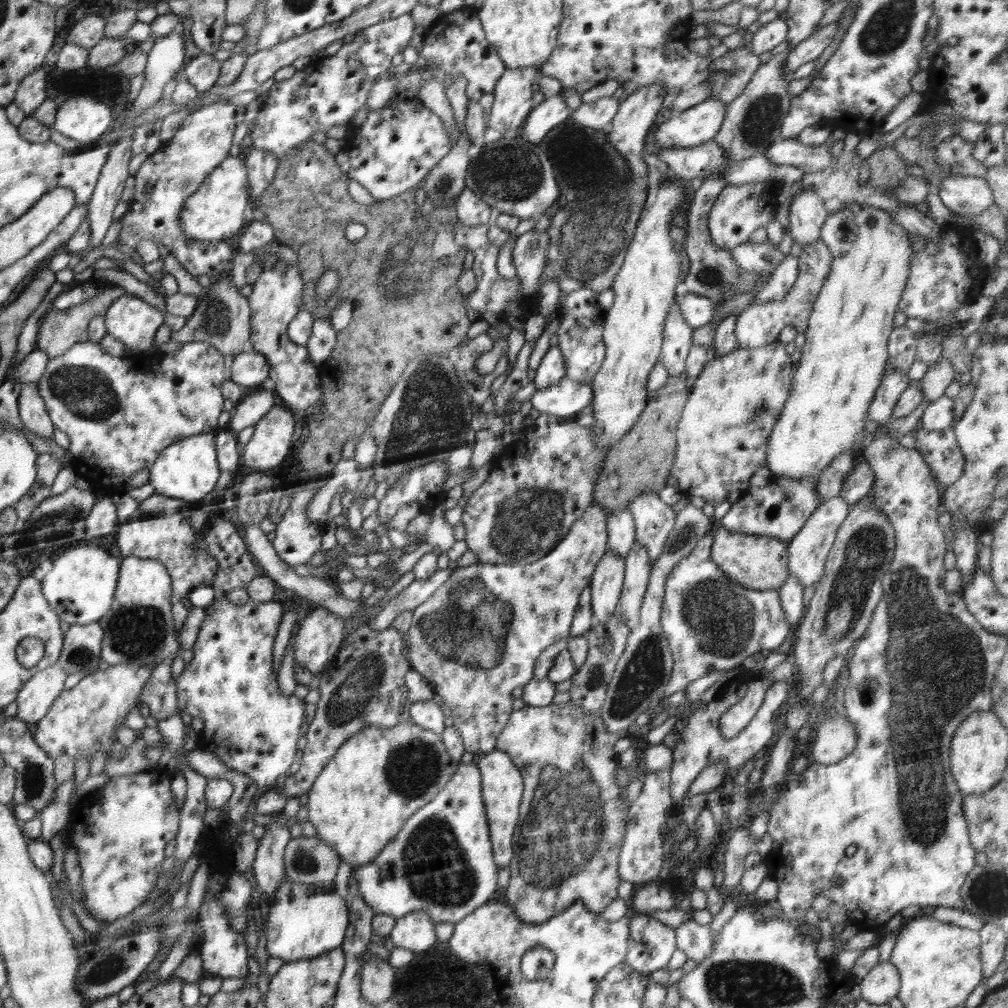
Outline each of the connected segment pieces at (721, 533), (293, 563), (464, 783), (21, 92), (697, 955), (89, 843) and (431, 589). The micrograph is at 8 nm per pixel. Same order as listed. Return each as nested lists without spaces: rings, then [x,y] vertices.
[[[716,526],[717,534],[711,547],[713,564],[726,574],[732,583],[756,590],[777,590],[789,576],[788,541],[763,535],[742,535]]]
[[[327,482],[316,483],[297,483],[292,487],[292,496],[290,496],[290,508],[283,514],[281,522],[274,532],[276,538],[271,542],[276,553],[282,561],[288,563],[288,567],[296,568],[300,564],[308,564],[314,553],[316,553],[322,545],[322,536],[326,532],[324,515],[317,522],[311,522],[308,516],[308,508],[312,500],[317,496],[318,492],[326,485]]]
[[[475,758],[460,762],[452,778],[428,804],[412,814],[396,837],[380,850],[378,857],[354,868],[358,890],[374,914],[390,914],[397,919],[415,911],[425,911],[437,923],[458,923],[480,905],[493,901],[499,866],[494,862],[486,807],[481,791],[481,774]]]
[[[42,67],[36,69],[36,72],[24,77],[15,94],[14,104],[26,113],[26,118],[32,118],[34,110],[46,99],[46,76],[47,69]]]
[[[693,919],[677,923],[675,930],[676,947],[698,964],[710,956],[713,945],[719,939],[719,936],[711,938],[710,924],[700,925]]]
[[[151,772],[124,775],[117,780],[112,778],[91,794],[88,800],[90,800],[90,808],[88,814],[84,816],[84,822],[88,824],[76,824],[70,821],[68,844],[74,846],[82,870],[82,900],[84,900],[82,905],[94,920],[102,925],[109,925],[146,902],[166,858],[164,848],[177,835],[179,810],[169,779]]]
[[[455,568],[437,570],[432,576],[422,580],[415,579],[410,585],[406,586],[400,594],[388,602],[387,606],[379,612],[369,627],[376,632],[386,630],[394,619],[406,610],[414,611],[420,604],[423,604],[436,590],[452,576]]]

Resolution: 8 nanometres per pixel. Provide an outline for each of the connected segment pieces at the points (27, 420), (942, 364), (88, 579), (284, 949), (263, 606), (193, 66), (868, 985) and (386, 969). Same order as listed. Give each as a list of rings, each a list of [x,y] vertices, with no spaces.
[[[23,383],[19,398],[19,415],[24,428],[42,437],[53,437],[53,422],[50,420],[44,399],[39,395],[38,383]]]
[[[941,358],[936,364],[928,367],[928,371],[921,378],[921,389],[924,393],[922,403],[938,400],[954,381],[954,366],[949,359]]]
[[[96,542],[75,544],[54,560],[52,570],[41,581],[44,599],[47,600],[61,620],[63,619],[64,622],[69,622],[71,625],[87,625],[98,622],[106,612],[110,611],[115,601],[116,580],[119,580],[121,568],[118,556],[110,556],[102,548],[98,548]]]
[[[286,874],[280,881],[280,887],[274,893],[274,901],[269,906],[266,920],[266,949],[270,957],[279,958],[284,965],[310,960],[310,958],[324,956],[329,951],[338,949],[343,944],[345,932],[349,924],[349,907],[342,896],[337,893],[312,894],[306,891],[304,883],[290,881]]]
[[[221,596],[214,600],[211,604],[211,612],[204,616],[202,625],[198,630],[198,637],[194,643],[192,650],[194,655],[192,661],[183,668],[182,672],[176,677],[176,690],[178,690],[178,714],[186,712],[190,716],[201,718],[204,723],[203,730],[201,732],[201,741],[199,747],[202,751],[208,751],[212,755],[218,757],[220,761],[224,762],[224,766],[234,769],[240,773],[252,777],[256,788],[264,787],[266,791],[275,790],[277,788],[277,780],[281,774],[287,773],[294,758],[296,758],[296,752],[298,752],[297,741],[300,738],[300,732],[305,729],[305,703],[304,700],[298,698],[295,694],[282,694],[280,692],[280,686],[278,684],[277,675],[272,672],[272,653],[274,653],[274,641],[280,622],[283,618],[284,609],[278,601],[270,600],[269,602],[255,602],[254,600],[248,600],[246,604],[232,604],[228,600],[227,596]]]
[[[201,53],[197,58],[186,64],[182,75],[199,93],[204,92],[204,90],[208,90],[208,88],[212,88],[214,84],[217,84],[221,64],[214,55]]]
[[[879,962],[866,977],[857,981],[861,989],[861,999],[874,1005],[889,1004],[900,991],[898,970],[889,962]]]
[[[372,956],[369,962],[364,962],[361,977],[363,1000],[372,1005],[387,1002],[392,997],[397,973],[397,969],[376,956]]]

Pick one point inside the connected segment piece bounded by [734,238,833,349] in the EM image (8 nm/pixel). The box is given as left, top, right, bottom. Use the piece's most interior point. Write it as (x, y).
(760, 324)

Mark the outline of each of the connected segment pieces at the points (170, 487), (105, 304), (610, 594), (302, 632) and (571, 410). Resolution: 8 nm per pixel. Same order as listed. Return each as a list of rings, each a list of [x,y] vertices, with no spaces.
[[[214,432],[192,435],[167,446],[150,470],[149,484],[155,493],[189,503],[199,502],[215,490],[221,475],[217,464]]]
[[[92,278],[91,280],[94,282],[97,281],[101,284],[106,284],[108,289],[104,290],[102,293],[98,293],[98,295],[94,295],[94,297],[90,297],[90,299],[86,299],[86,301],[80,304],[65,308],[64,310],[52,309],[52,311],[46,315],[46,318],[43,319],[43,323],[39,328],[36,347],[43,350],[48,355],[48,358],[51,359],[58,355],[64,354],[66,350],[70,349],[70,347],[74,346],[75,344],[88,342],[89,336],[87,333],[87,328],[88,324],[90,324],[90,320],[92,320],[94,316],[103,316],[106,314],[109,306],[114,304],[117,298],[128,294],[124,287],[113,284],[106,279],[95,280]]]
[[[604,551],[604,556],[596,563],[592,575],[591,606],[593,611],[592,625],[606,622],[618,610],[624,586],[625,558],[614,551]]]
[[[316,605],[299,625],[295,640],[295,664],[318,677],[344,645],[348,633],[344,618]]]
[[[562,378],[546,388],[538,389],[530,398],[538,413],[574,419],[576,414],[592,404],[592,386]]]

